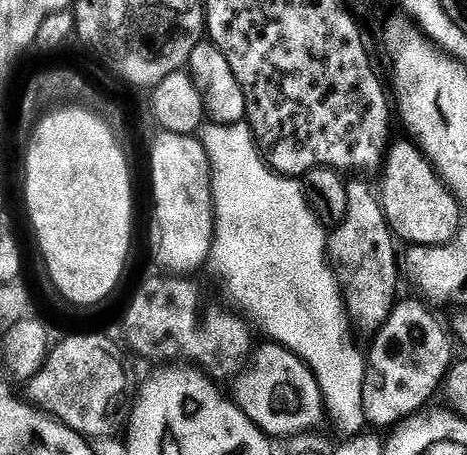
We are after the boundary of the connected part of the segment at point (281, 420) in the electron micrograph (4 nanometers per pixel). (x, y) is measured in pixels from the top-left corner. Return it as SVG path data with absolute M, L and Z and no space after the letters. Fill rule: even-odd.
M269 339L266 345L258 344L250 352L243 368L232 378L231 400L243 410L247 419L270 438L289 437L301 433L312 425L317 425L327 417L325 400L321 398L321 388L301 358L296 357L285 345L278 345Z

